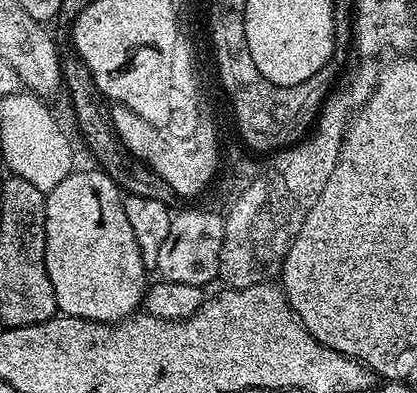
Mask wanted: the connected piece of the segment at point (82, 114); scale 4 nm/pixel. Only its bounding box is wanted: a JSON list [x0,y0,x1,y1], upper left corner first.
[62,56,176,207]

